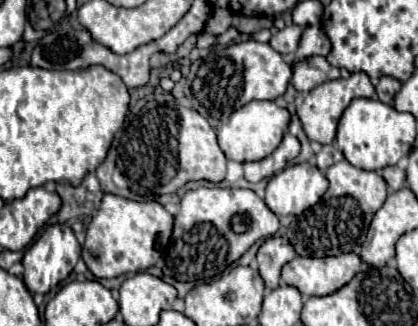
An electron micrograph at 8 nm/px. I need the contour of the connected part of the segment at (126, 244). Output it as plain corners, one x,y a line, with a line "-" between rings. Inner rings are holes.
104,195
98,213
88,225
82,259
96,279
144,271
162,257
172,235
172,223
174,217
156,201
140,203
120,195

